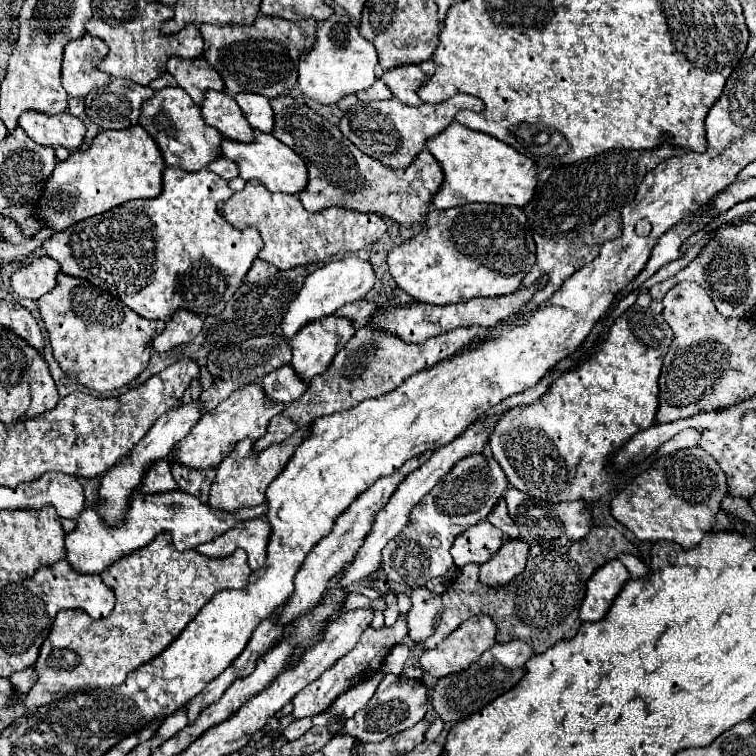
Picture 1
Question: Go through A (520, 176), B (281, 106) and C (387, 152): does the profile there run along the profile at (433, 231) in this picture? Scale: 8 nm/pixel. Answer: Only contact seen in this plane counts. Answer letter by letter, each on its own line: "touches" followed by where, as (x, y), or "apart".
A: touches (477, 202)
B: touches (424, 220)
C: apart

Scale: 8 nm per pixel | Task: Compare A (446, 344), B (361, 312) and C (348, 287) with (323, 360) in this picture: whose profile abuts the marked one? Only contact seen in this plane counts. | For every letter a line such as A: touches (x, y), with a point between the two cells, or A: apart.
A: touches (333, 358)
B: touches (346, 319)
C: touches (310, 322)

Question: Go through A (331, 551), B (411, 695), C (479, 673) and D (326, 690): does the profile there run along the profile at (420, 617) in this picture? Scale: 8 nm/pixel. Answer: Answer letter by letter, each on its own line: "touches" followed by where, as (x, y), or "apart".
A: apart
B: apart
C: apart
D: touches (407, 624)

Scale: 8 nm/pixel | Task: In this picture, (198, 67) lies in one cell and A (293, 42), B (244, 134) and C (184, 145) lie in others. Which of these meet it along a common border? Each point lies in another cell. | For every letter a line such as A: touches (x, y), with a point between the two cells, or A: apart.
A: touches (215, 70)
B: touches (210, 89)
C: touches (189, 95)

